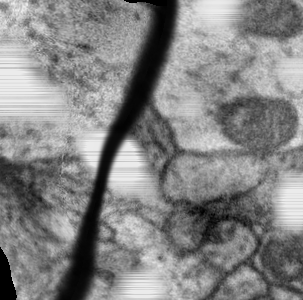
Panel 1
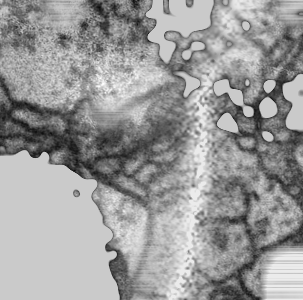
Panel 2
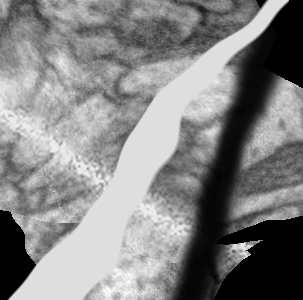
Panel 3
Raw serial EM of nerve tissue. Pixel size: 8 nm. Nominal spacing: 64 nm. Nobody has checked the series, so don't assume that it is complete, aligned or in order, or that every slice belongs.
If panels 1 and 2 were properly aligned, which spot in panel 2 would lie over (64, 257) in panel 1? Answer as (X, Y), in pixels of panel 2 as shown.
(272, 49)

